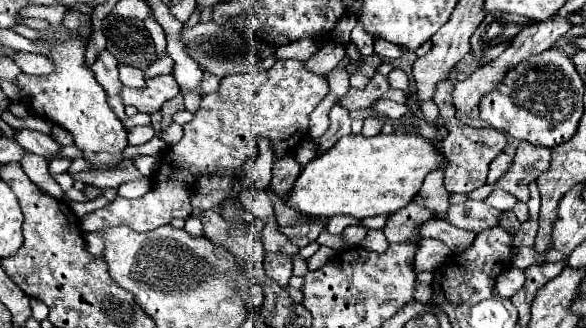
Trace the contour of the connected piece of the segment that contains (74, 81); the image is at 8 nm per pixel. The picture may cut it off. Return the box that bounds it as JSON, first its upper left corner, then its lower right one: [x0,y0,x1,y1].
[17,22,127,168]

